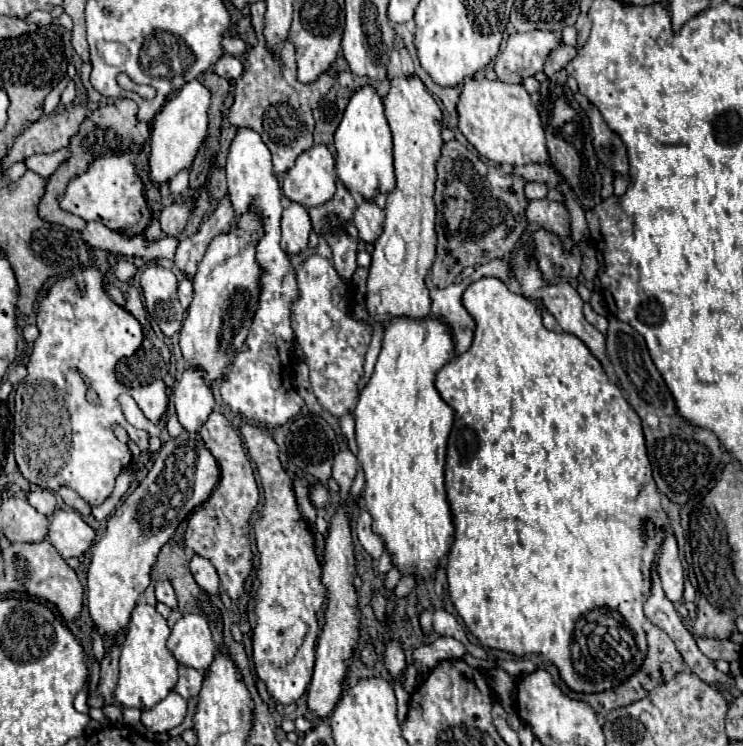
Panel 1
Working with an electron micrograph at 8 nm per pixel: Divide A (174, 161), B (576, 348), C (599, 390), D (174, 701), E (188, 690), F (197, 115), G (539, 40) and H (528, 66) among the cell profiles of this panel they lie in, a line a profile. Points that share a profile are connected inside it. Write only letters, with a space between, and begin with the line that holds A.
A F
B C
D
E
G H

